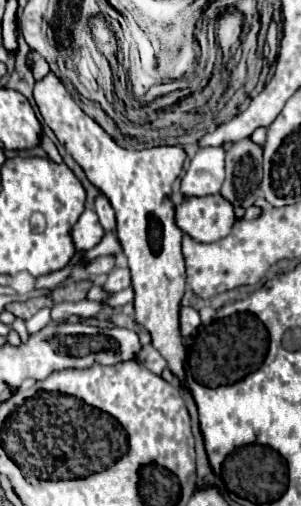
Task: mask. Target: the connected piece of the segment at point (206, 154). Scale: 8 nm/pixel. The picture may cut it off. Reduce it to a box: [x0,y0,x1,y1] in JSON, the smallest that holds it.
[180,147,224,197]

